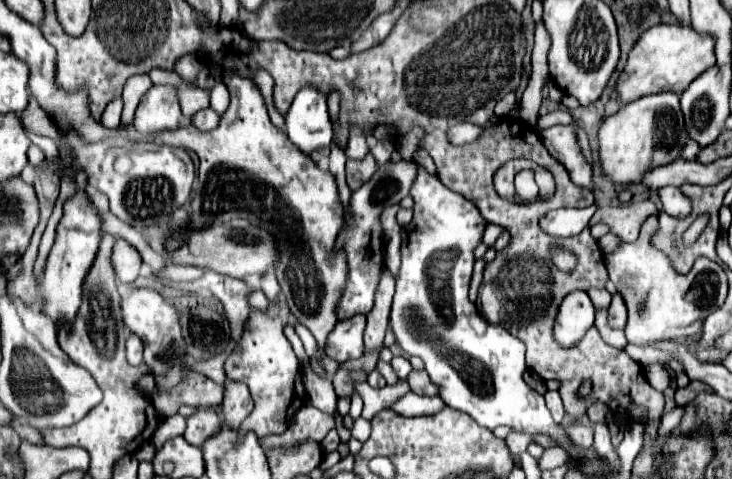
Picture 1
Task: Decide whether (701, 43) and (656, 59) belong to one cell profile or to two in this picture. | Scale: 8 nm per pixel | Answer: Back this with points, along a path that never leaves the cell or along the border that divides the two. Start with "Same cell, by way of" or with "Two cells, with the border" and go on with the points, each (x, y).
Same cell, by way of (666, 60)

